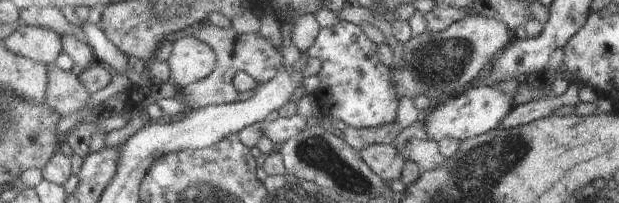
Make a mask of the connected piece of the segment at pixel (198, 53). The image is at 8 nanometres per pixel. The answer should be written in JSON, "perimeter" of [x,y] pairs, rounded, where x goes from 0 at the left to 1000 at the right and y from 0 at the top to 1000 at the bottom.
{"perimeter":[[[294,172],[281,192],[278,261],[270,296],[276,345],[278,409],[296,433],[307,409],[330,394],[349,345],[351,296],[347,241],[320,182]]]}

